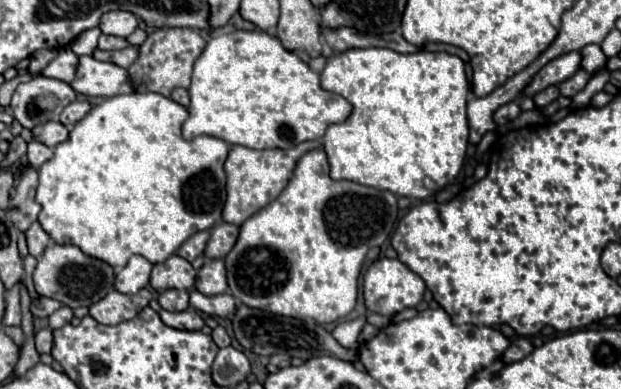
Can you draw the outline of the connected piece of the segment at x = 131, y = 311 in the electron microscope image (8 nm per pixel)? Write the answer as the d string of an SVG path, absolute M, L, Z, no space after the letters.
M141 289L135 297L123 295L119 291L111 291L105 299L89 307L89 315L103 323L103 325L117 325L121 321L133 319L143 307L147 307L151 301L151 293L147 289Z

